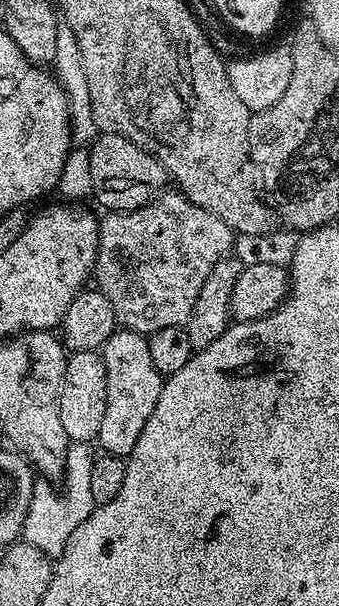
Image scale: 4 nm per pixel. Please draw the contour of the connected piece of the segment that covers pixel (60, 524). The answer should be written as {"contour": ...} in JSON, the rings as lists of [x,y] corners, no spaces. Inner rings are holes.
{"contour":[[[71,443],[68,453],[66,454],[66,473],[60,480],[62,491],[57,491],[55,484],[50,481],[35,482],[32,489],[32,499],[28,505],[28,513],[24,517],[24,525],[22,526],[21,538],[28,545],[36,545],[36,549],[40,549],[40,553],[57,557],[64,553],[64,545],[68,545],[68,537],[72,537],[72,533],[76,533],[76,525],[80,525],[92,514],[96,506],[92,497],[91,478],[92,465],[94,464],[95,452],[90,452],[91,448],[85,443]]]}

